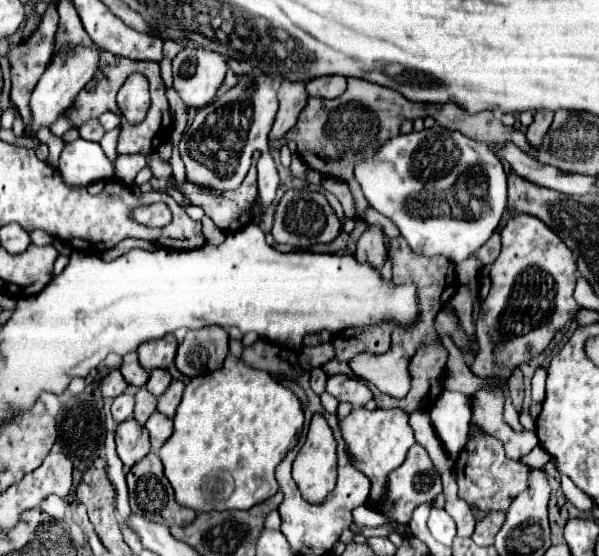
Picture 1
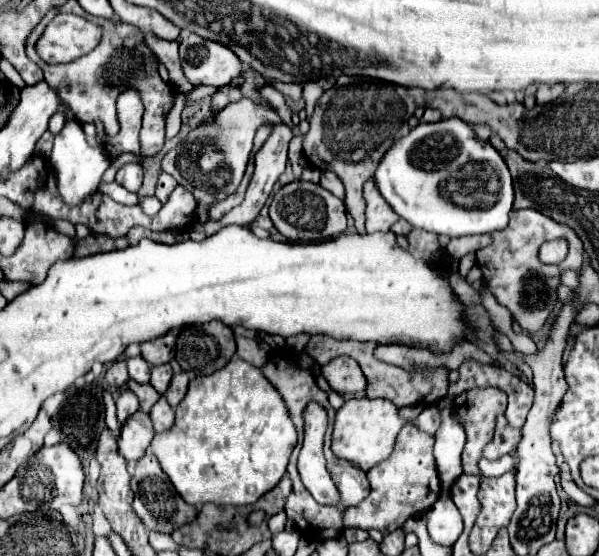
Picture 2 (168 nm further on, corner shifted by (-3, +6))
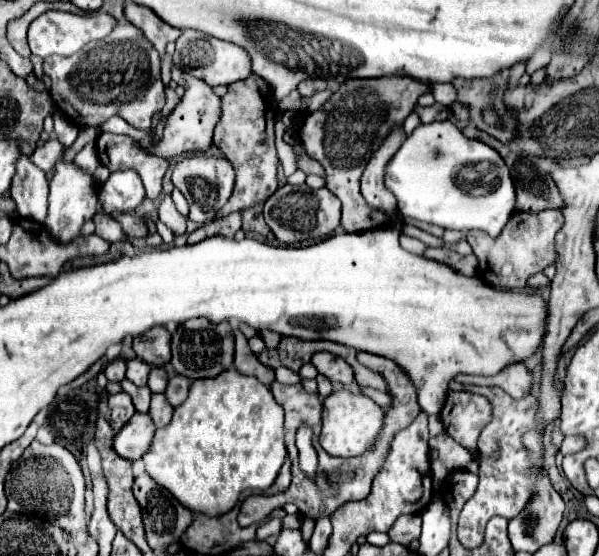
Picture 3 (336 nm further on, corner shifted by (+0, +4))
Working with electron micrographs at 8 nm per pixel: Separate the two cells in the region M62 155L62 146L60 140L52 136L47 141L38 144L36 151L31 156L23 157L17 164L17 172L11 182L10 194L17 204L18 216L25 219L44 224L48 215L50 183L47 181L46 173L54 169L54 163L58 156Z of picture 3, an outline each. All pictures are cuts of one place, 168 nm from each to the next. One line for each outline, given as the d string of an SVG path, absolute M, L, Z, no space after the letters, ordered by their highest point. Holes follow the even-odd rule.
M52 136L45 142L40 141L36 151L31 156L28 156L28 158L30 163L33 163L33 166L37 166L41 171L48 173L54 169L54 163L60 155L62 155L60 140Z
M23 157L17 164L17 172L13 176L10 188L11 198L17 204L18 216L41 224L44 224L45 218L48 215L47 204L49 204L48 197L50 192L50 183L47 181L45 174L37 166L33 166L28 157Z

